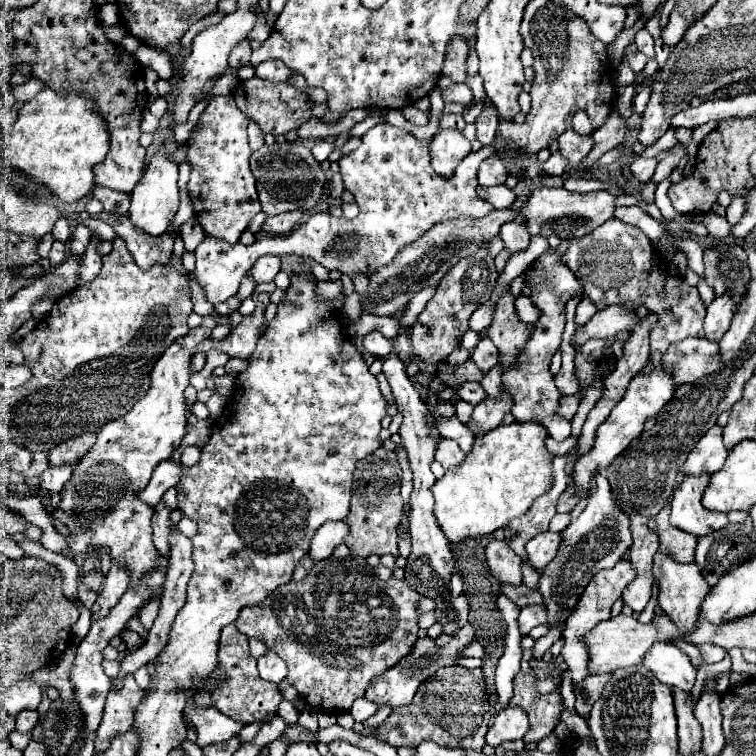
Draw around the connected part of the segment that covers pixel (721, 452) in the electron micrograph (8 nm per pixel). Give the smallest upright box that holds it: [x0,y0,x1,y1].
[682,426,728,476]

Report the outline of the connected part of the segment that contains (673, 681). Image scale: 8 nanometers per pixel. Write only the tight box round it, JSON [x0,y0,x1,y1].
[644,642,696,690]

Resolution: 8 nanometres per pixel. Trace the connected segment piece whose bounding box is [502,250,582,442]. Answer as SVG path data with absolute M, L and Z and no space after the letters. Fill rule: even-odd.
M548 250L546 254L542 254L528 270L528 278L526 278L526 286L532 288L532 300L534 304L542 310L540 320L534 324L536 330L532 334L532 338L526 344L524 354L518 356L516 364L510 366L504 376L502 376L502 384L504 388L512 394L514 406L512 406L512 416L518 422L538 422L546 428L548 436L562 442L564 438L570 436L570 422L566 422L562 416L556 414L558 410L558 400L560 400L560 392L554 384L554 378L550 374L550 362L552 356L556 354L556 350L560 348L562 342L562 332L564 332L564 306L570 298L574 296L582 296L582 284L578 278L574 278L574 274L560 262L560 256L554 254L552 250Z

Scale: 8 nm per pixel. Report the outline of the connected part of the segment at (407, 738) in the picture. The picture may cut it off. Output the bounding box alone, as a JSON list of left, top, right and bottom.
[374,666,490,752]

